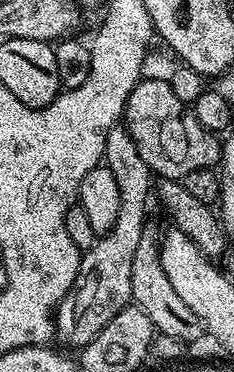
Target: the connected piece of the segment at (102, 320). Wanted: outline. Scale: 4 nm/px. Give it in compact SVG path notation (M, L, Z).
M117 126L108 132L103 161L117 183L118 217L114 226L97 239L96 245L81 255L76 283L72 291L64 295L54 312L54 328L58 333L58 340L69 344L64 345L69 349L76 348L75 350L83 350L87 344L94 342L94 338L102 334L106 322L110 322L114 314L133 303L130 270L134 267L134 250L138 250L138 242L148 222L146 210L154 186L153 173L146 166L125 127Z

